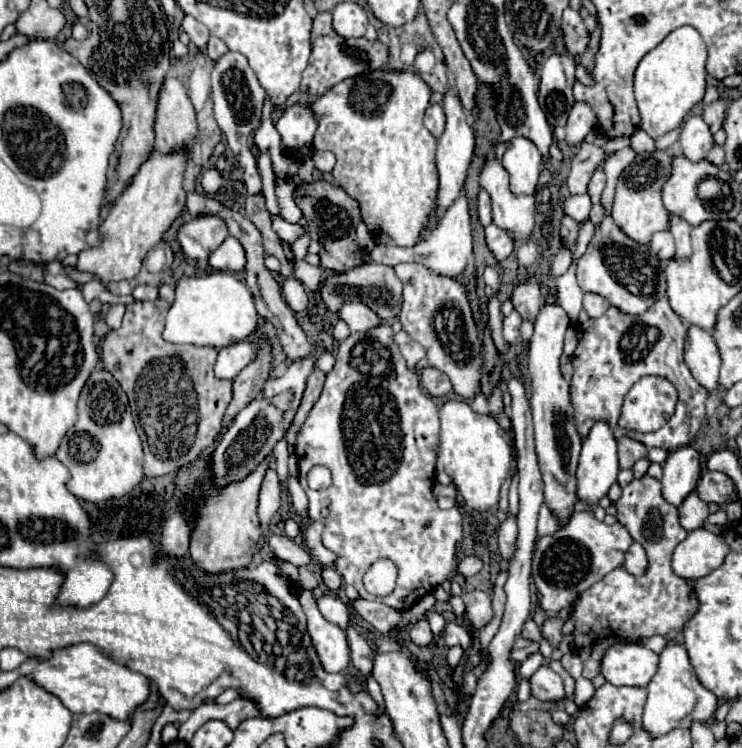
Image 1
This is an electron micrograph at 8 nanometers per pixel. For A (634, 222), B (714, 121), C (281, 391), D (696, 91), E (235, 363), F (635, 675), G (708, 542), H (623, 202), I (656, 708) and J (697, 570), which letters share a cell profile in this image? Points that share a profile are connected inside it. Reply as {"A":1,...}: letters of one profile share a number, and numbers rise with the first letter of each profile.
{"A":1,"B":2,"C":3,"D":4,"E":5,"F":6,"G":7,"H":1,"I":8,"J":7}

